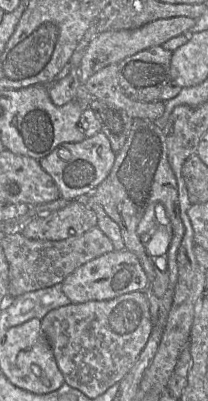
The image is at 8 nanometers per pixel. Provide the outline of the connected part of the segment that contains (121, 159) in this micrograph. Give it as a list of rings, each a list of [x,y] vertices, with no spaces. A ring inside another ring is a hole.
[[[134,119],[128,138],[117,152],[109,175],[95,189],[76,200],[95,201],[118,224],[125,249],[136,255],[144,272],[148,274],[145,295],[153,326],[164,328],[172,305],[173,290],[166,292],[163,298],[156,295],[152,286],[154,272],[150,263],[153,261],[158,268],[160,258],[166,258],[166,272],[174,286],[178,277],[177,253],[185,229],[180,217],[177,180],[169,164],[163,130],[153,121]],[[157,204],[163,205],[166,211],[169,218],[166,225],[160,224],[156,219],[154,208]]]

